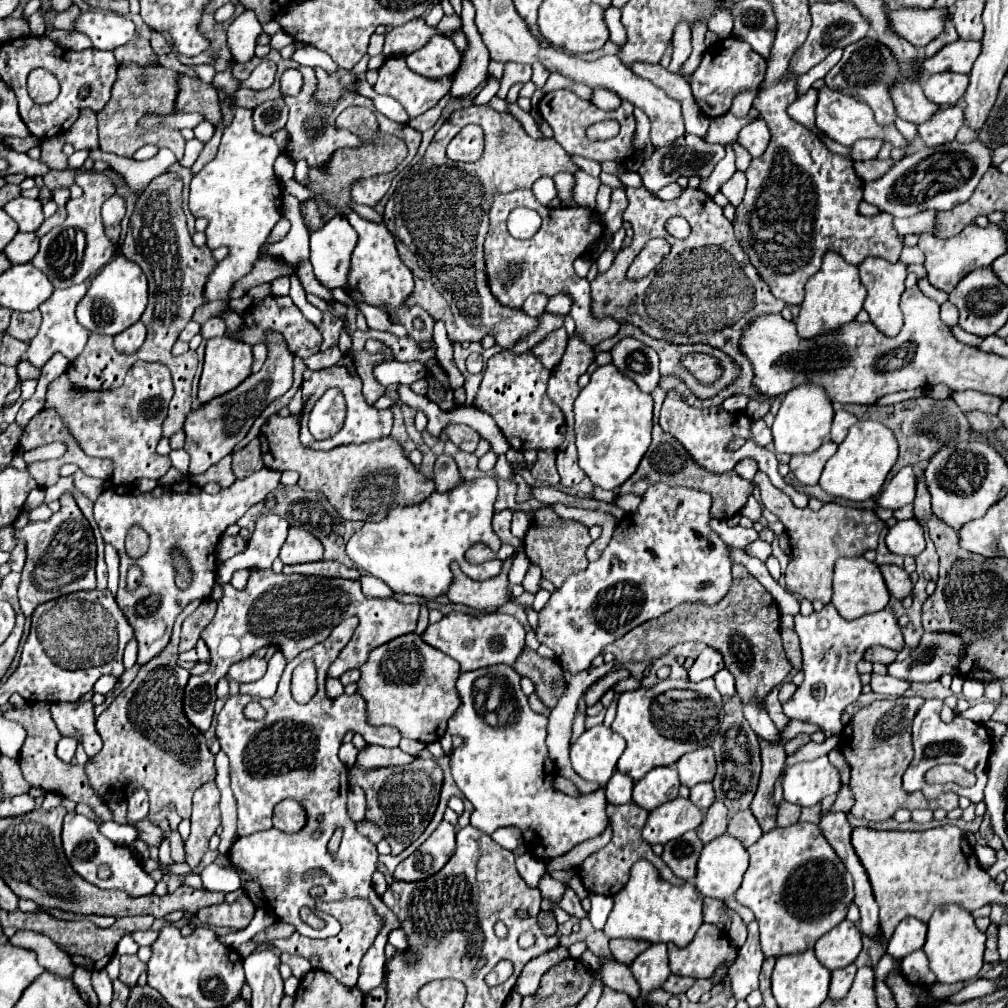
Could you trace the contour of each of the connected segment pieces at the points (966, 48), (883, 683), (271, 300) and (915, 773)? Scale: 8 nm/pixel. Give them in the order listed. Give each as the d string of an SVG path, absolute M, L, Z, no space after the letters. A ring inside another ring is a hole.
M956 40L942 50L938 50L932 58L924 60L924 72L926 74L938 74L938 72L960 72L970 74L972 64L976 62L980 54L980 42L972 40Z
M872 674L870 686L872 686L872 690L878 692L878 694L886 694L886 696L902 696L902 694L910 688L910 682L898 680L898 678L892 678L892 676Z
M268 296L260 304L252 304L244 314L242 314L242 328L238 332L238 340L254 346L254 344L266 344L266 332L280 332L288 350L294 356L308 358L312 354L320 351L322 335L318 328L304 318L304 314L298 310L298 306L290 300L290 296Z
M926 700L924 706L918 710L916 718L914 718L914 724L912 724L912 742L914 742L914 760L912 764L908 766L906 774L904 774L904 790L906 792L924 792L924 796L928 798L936 798L938 794L942 792L956 792L960 796L966 796L970 798L972 804L978 804L984 800L984 788L986 788L986 764L988 764L988 756L990 756L990 750L992 750L992 740L990 740L990 734L988 730L978 724L978 722L972 722L972 720L966 720L962 716L956 716L952 722L942 722L940 718L940 710L942 710L942 700ZM940 762L956 762L960 766L964 766L966 770L974 772L978 782L976 786L972 788L962 788L958 784L952 784L952 786L940 786L940 784L928 784L924 780L926 772L930 768L934 768L936 764Z

